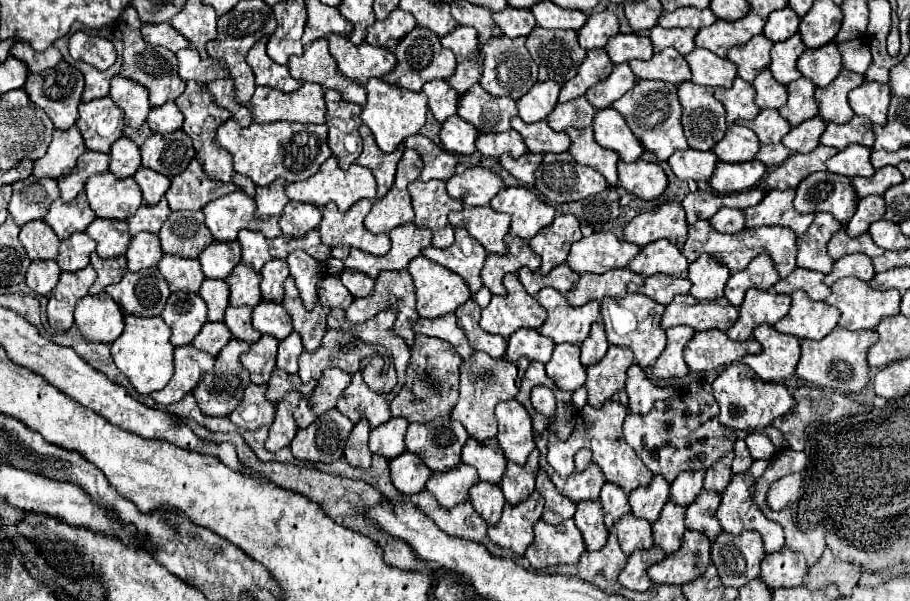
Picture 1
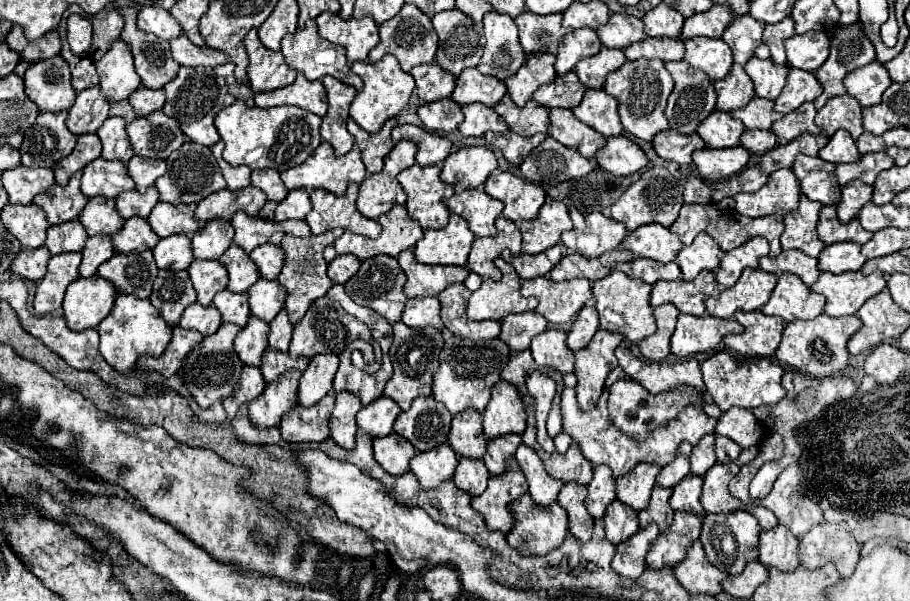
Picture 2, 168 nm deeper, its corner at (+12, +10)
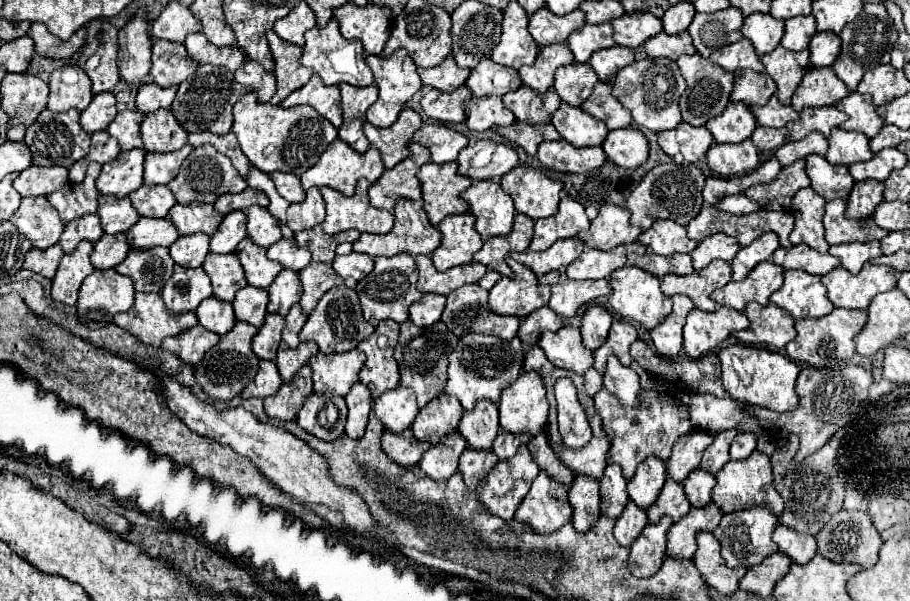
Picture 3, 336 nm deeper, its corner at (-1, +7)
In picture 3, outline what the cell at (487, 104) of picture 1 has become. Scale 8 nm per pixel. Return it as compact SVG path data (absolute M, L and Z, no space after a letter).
M492 59L482 61L478 67L472 69L466 87L476 97L488 97L488 95L506 95L522 87L518 71L498 65Z

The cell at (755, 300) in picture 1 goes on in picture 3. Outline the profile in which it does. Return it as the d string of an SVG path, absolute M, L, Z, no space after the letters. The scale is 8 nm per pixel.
M764 261L758 263L746 279L730 281L726 287L712 293L712 299L722 307L732 307L736 311L744 311L746 303L756 301L760 305L768 305L770 295L776 293L784 283L784 269Z

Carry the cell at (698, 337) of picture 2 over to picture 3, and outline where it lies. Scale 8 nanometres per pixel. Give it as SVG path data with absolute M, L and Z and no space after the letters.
M720 307L712 313L692 309L684 325L684 351L688 357L698 359L704 353L718 347L732 333L748 327L744 313Z

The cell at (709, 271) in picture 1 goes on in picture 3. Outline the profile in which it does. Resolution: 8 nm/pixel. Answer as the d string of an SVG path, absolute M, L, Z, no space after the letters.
M714 233L708 239L700 241L698 247L690 253L692 257L692 265L696 271L702 271L704 267L708 267L714 259L722 259L722 261L732 261L734 255L738 253L738 241L726 233Z

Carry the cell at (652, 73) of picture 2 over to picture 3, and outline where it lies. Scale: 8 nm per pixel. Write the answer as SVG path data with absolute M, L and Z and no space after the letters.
M642 59L634 61L632 65L620 69L614 79L614 97L622 101L622 105L632 113L632 119L638 127L646 127L654 133L660 133L664 129L674 129L680 119L680 107L678 101L686 89L684 77L680 75L680 69L670 59Z

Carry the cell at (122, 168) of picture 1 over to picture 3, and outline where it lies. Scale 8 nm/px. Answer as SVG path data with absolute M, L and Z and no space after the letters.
M122 111L110 123L108 133L118 139L118 145L122 151L144 149L144 143L140 137L142 119L144 119L144 113L140 113L140 111Z

